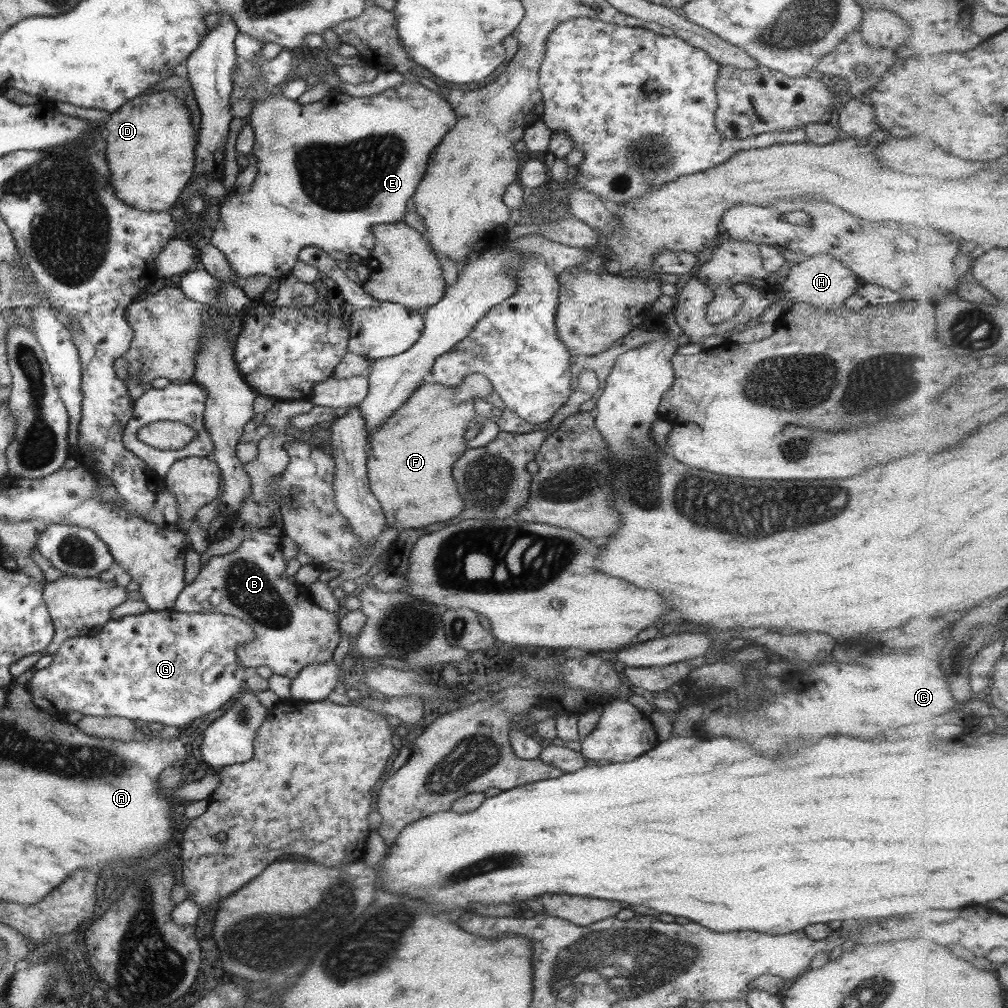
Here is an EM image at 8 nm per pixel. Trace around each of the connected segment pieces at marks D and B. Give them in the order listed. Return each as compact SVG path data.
M170 91L139 94L108 114L102 124L104 132L107 132L107 138L104 136L104 152L109 168L109 184L117 200L133 206L135 210L161 212L167 211L182 198L185 186L193 175L194 135L197 133L192 128L184 98L178 98Z
M250 531L243 536L240 544L232 552L211 556L203 568L199 569L194 580L186 584L176 598L174 609L181 613L198 613L199 615L228 615L243 620L251 626L253 639L237 646L235 654L241 665L247 668L267 666L272 674L285 678L295 678L299 670L309 664L331 661L339 633L338 616L315 606L308 592L308 587L297 585L292 578L285 577L285 560L281 555L282 545L279 533L260 533Z

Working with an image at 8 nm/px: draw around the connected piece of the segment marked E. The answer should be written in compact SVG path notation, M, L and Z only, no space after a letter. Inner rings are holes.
M253 79L253 83L247 87L245 98L251 100L251 104L253 104L251 113L248 114L248 124L254 135L253 157L256 161L257 175L245 193L235 192L219 204L219 216L213 223L213 233L209 238L210 244L219 250L224 258L227 258L229 268L235 270L235 278L238 283L242 283L249 276L259 276L259 274L279 279L287 276L297 262L297 253L305 246L315 246L315 248L323 250L325 254L329 254L335 261L353 259L366 261L371 253L371 248L375 245L371 227L374 224L387 224L403 220L403 215L407 213L405 204L413 196L419 181L425 175L431 152L441 142L443 136L452 129L457 120L453 109L449 108L449 103L443 97L433 94L421 83L404 80L398 86L386 88L372 96L354 97L342 92L341 94L329 94L320 101L300 104L296 100L289 100L279 94L269 93L263 82Z

